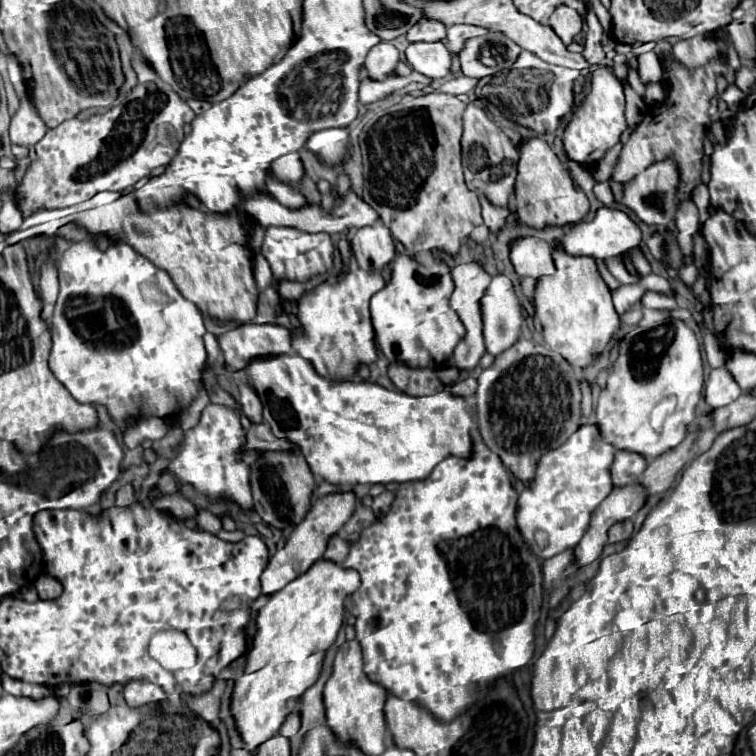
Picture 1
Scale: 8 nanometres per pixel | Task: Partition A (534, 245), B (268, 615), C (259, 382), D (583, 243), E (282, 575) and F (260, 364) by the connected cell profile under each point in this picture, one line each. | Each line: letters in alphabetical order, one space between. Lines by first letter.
A
B
C F
D
E

